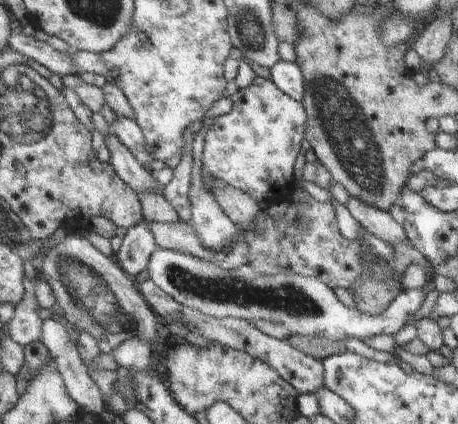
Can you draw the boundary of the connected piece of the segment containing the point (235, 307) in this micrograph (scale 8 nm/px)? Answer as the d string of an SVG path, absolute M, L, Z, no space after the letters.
M159 249L151 257L148 266L149 277L161 290L165 291L167 296L175 299L182 307L191 310L197 310L205 316L213 316L215 318L237 318L243 319L248 323L251 320L268 320L271 324L279 324L283 326L289 334L303 337L318 336L323 340L339 340L343 338L357 338L357 340L365 340L371 336L379 336L379 334L392 334L400 330L405 324L412 323L410 317L414 315L425 298L422 288L403 289L393 300L387 305L385 312L381 316L369 316L356 310L356 308L347 308L343 306L335 297L335 293L331 288L327 288L323 282L317 278L299 276L296 274L276 274L267 276L267 274L259 274L255 270L251 270L249 266L243 265L239 268L222 269L216 263L205 262L205 260L197 260L193 256L175 252L175 250Z

